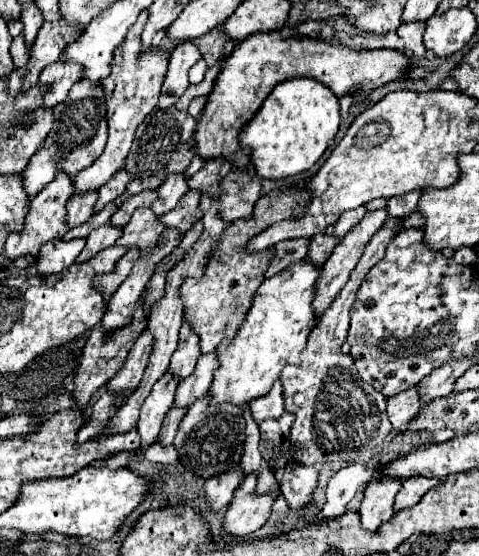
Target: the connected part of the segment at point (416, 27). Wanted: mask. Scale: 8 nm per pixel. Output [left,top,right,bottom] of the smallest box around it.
[397,22,425,58]

